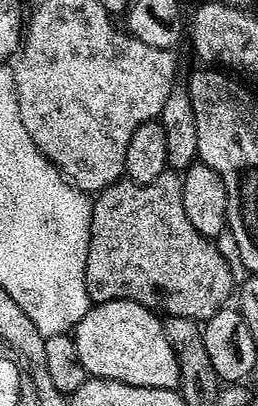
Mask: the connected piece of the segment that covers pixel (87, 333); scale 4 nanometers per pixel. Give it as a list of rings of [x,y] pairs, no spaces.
[[[129,300],[92,305],[73,328],[80,364],[93,378],[108,378],[134,386],[173,390],[179,384],[177,356],[165,340],[160,315]]]

